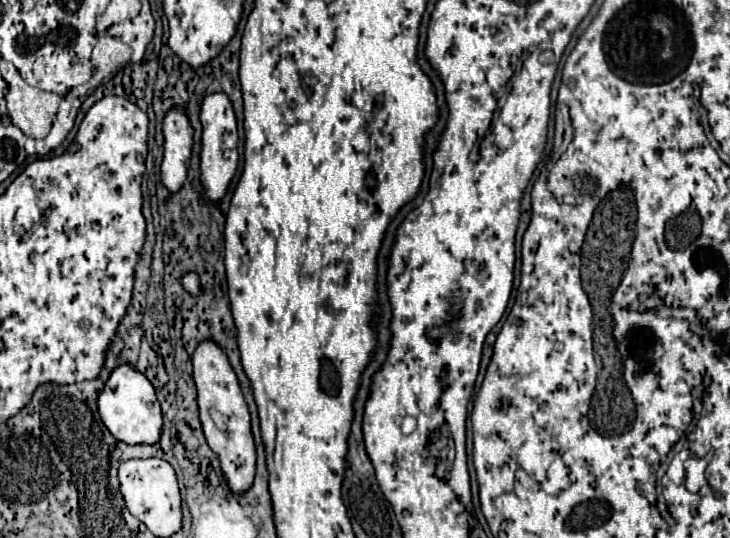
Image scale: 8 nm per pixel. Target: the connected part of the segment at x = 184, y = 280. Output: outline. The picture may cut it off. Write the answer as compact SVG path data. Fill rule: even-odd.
M186 273L186 275L182 275L182 277L180 277L180 283L182 283L184 291L188 291L190 295L200 295L200 293L202 293L198 273Z

